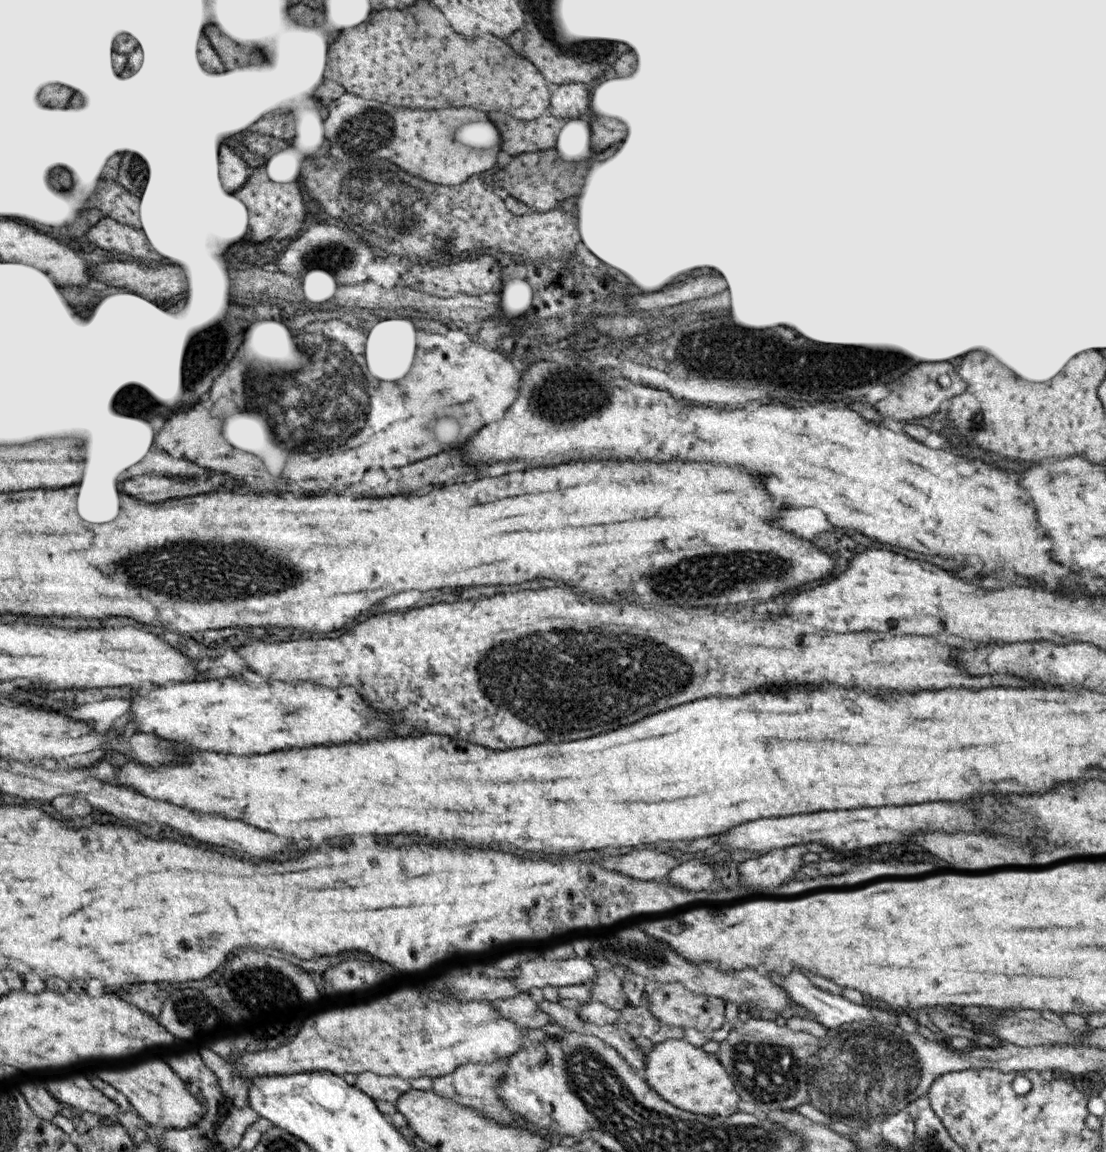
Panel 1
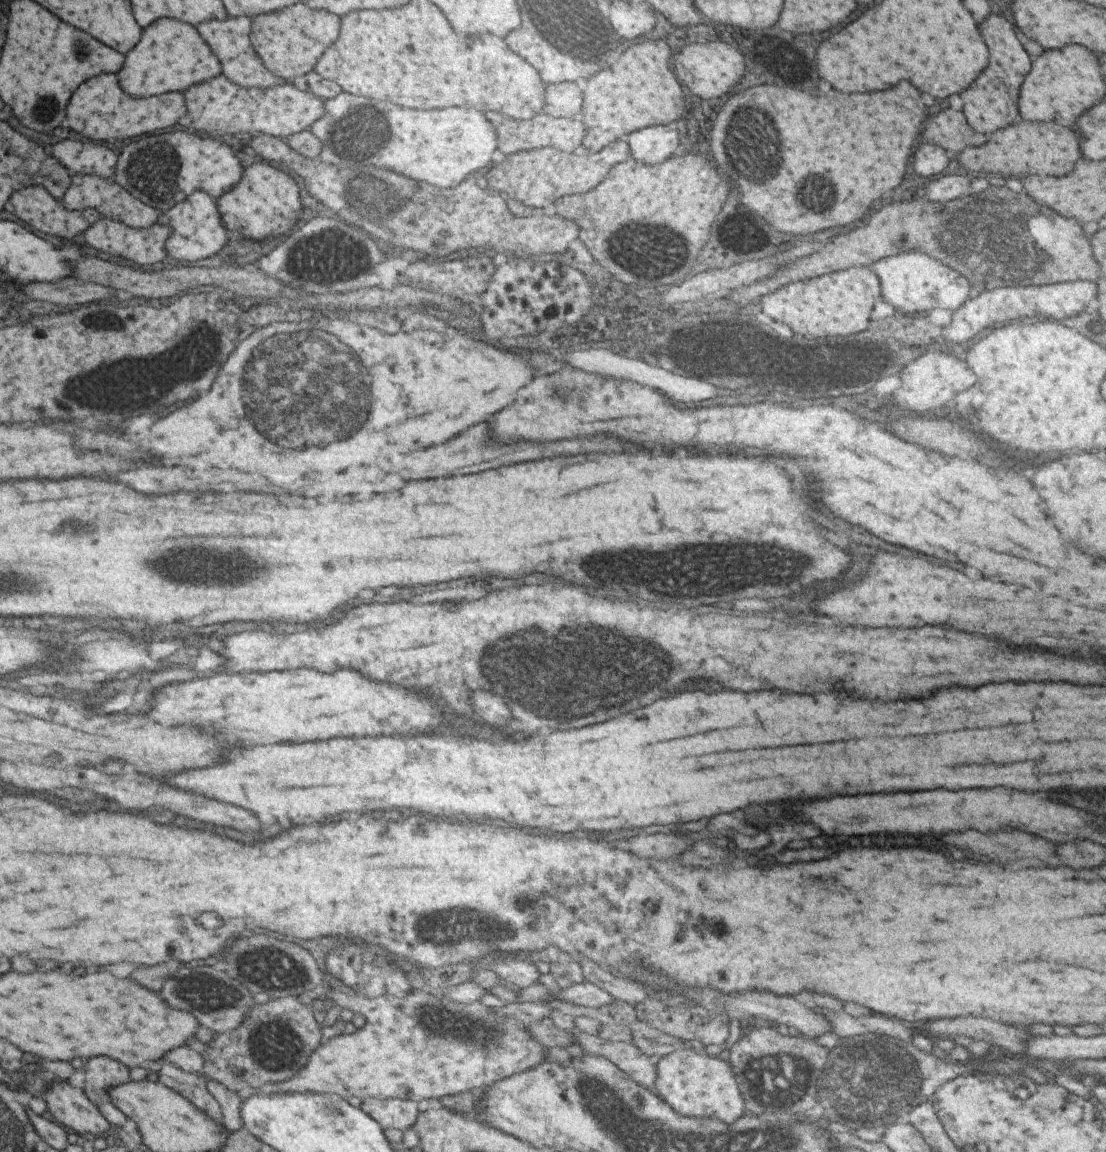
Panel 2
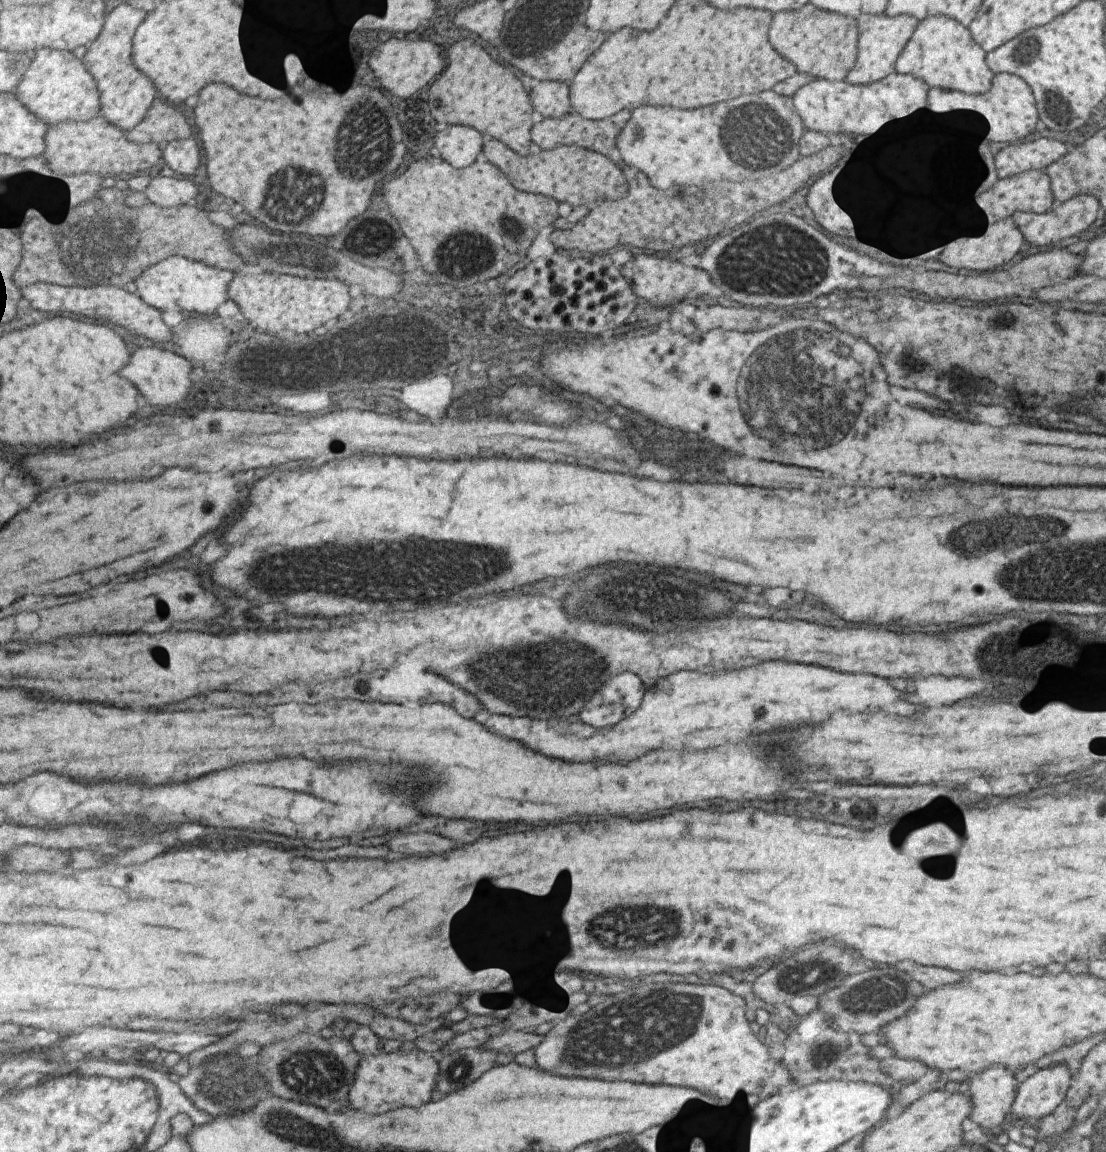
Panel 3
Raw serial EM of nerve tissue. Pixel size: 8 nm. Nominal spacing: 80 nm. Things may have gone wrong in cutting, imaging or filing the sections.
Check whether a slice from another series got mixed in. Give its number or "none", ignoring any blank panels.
none

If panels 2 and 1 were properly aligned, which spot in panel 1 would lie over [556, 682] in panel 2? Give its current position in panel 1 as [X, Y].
[558, 694]

